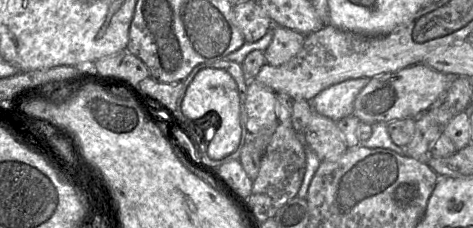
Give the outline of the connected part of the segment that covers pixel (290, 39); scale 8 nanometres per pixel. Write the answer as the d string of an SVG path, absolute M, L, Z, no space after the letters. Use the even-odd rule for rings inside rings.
M274 25L272 41L264 51L266 63L280 66L288 62L301 50L305 37L298 31Z

